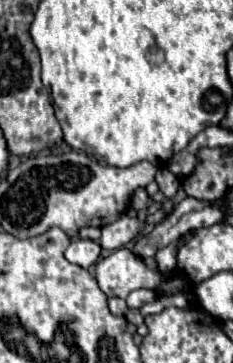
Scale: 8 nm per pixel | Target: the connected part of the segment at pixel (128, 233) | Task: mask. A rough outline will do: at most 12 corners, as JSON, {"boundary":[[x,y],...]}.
{"boundary":[[122,214],[101,228],[100,246],[110,252],[126,246],[140,228]]}

